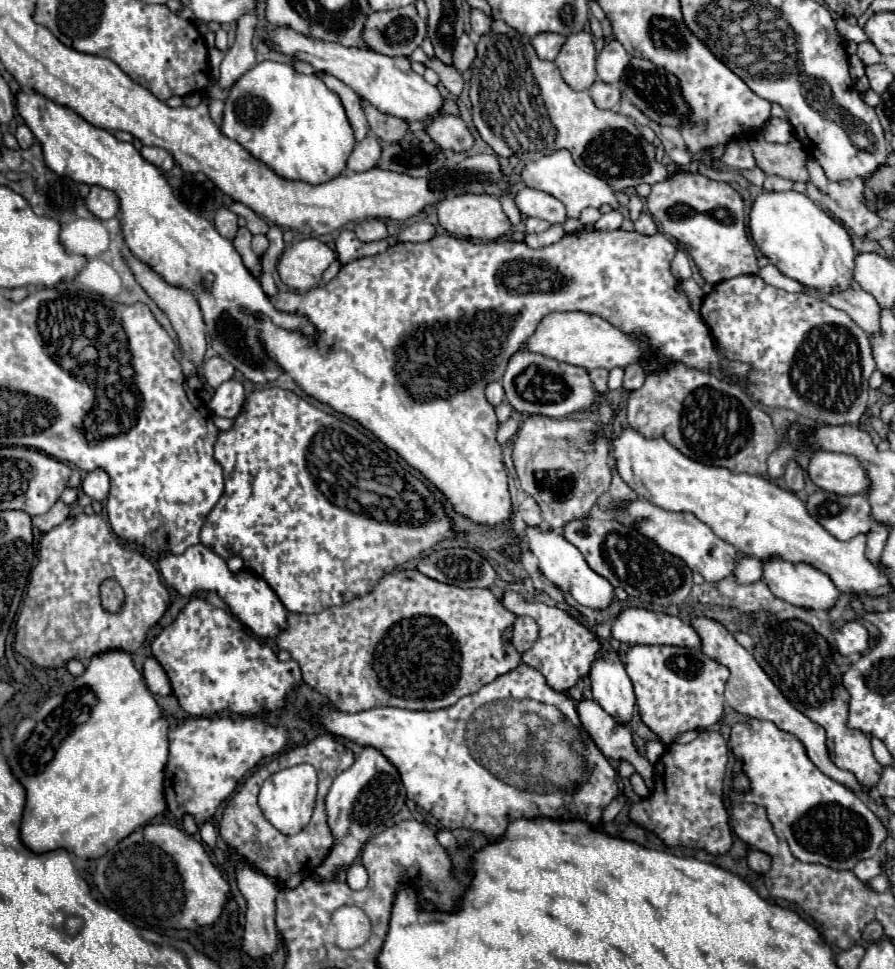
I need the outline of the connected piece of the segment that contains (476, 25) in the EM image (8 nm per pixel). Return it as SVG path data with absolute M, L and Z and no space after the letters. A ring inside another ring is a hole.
M472 9L472 13L470 13L470 23L472 23L472 29L474 29L478 35L484 35L484 33L488 33L492 19L490 19L484 11Z

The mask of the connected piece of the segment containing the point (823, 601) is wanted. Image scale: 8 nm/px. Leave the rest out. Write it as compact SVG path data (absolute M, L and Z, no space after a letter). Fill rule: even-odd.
M770 557L762 563L762 581L776 597L806 609L830 609L838 597L836 585L832 585L832 581L828 581L828 577L824 577L824 573L820 573L816 567L804 563L790 563L780 557Z

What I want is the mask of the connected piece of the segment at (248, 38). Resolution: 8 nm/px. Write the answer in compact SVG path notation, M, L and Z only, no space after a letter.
M256 11L244 13L238 21L236 29L236 41L234 45L226 51L226 57L220 67L220 85L224 89L232 87L234 81L244 75L256 61L254 61L254 49L252 49L252 35L258 23Z

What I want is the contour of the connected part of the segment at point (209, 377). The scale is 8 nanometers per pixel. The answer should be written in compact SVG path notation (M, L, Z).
M212 357L204 363L204 381L214 389L220 387L224 381L230 381L234 373L236 373L234 365L224 361L222 357Z

